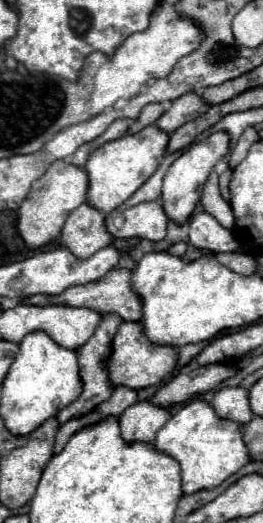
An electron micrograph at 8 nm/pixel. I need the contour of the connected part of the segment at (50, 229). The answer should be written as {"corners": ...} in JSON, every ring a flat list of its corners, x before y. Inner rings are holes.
{"corners":[[127,118,115,120,101,136,97,136,95,140,83,144,75,154,71,154,71,156,69,156,69,162,71,162,71,164,65,162,65,160,57,160,57,162,53,162,53,164,49,166,49,170,47,170,39,180,33,182,33,190,29,192,29,196,23,200,23,204,21,204,21,208,19,208,19,224,17,224,21,238,25,240,25,244,27,244,29,248,39,248,39,246,43,246,43,244,49,244,49,242,53,242,53,240,61,234,67,216,69,216,77,206,81,206,81,204,87,200,89,176,87,176,87,170,81,168,81,166,85,166,89,154,91,154,93,150,97,150,101,144,125,136,127,130,129,130,129,124,131,124,131,120,127,120]]}

